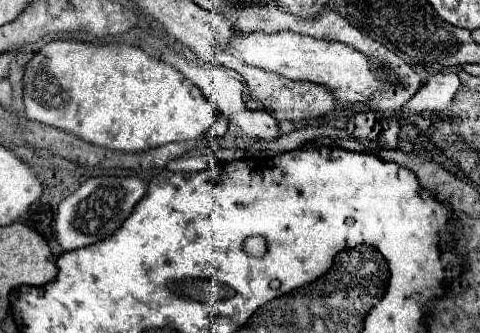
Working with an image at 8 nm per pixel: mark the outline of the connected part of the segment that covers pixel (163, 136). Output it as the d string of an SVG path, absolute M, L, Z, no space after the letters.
M50 40L26 64L22 82L28 120L68 130L86 142L122 152L142 152L168 142L196 140L206 134L218 116L216 104L170 64L148 56L138 46L118 42L98 46L80 40Z

